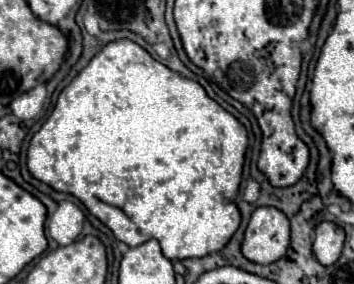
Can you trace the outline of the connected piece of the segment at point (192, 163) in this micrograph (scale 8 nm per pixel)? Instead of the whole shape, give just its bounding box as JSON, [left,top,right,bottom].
[27,40,247,260]

